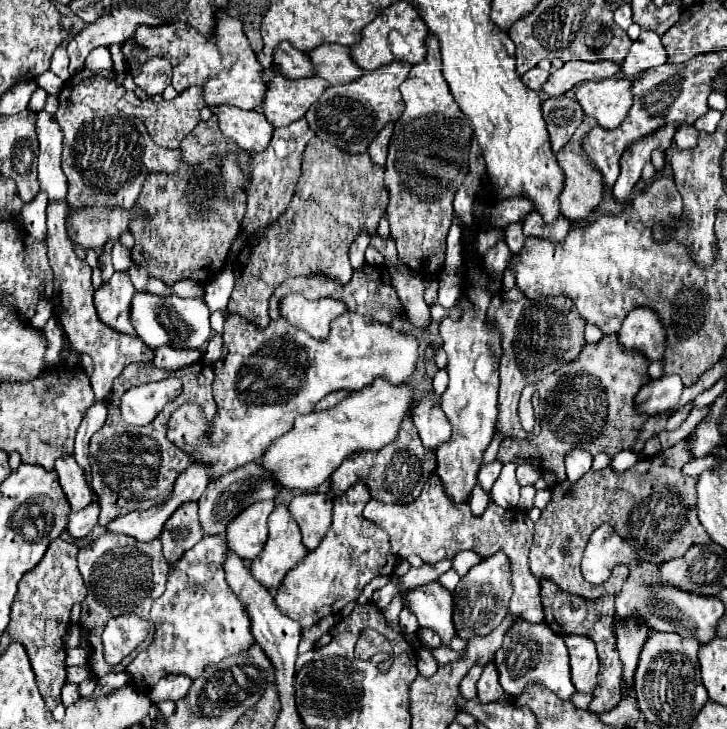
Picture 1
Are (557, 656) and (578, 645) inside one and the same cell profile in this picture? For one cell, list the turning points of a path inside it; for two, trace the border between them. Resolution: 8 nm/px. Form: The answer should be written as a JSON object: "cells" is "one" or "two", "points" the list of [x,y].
{"cells":"two","points":[[564,637],[568,648],[568,653],[570,656],[571,680],[575,685],[576,692]]}

